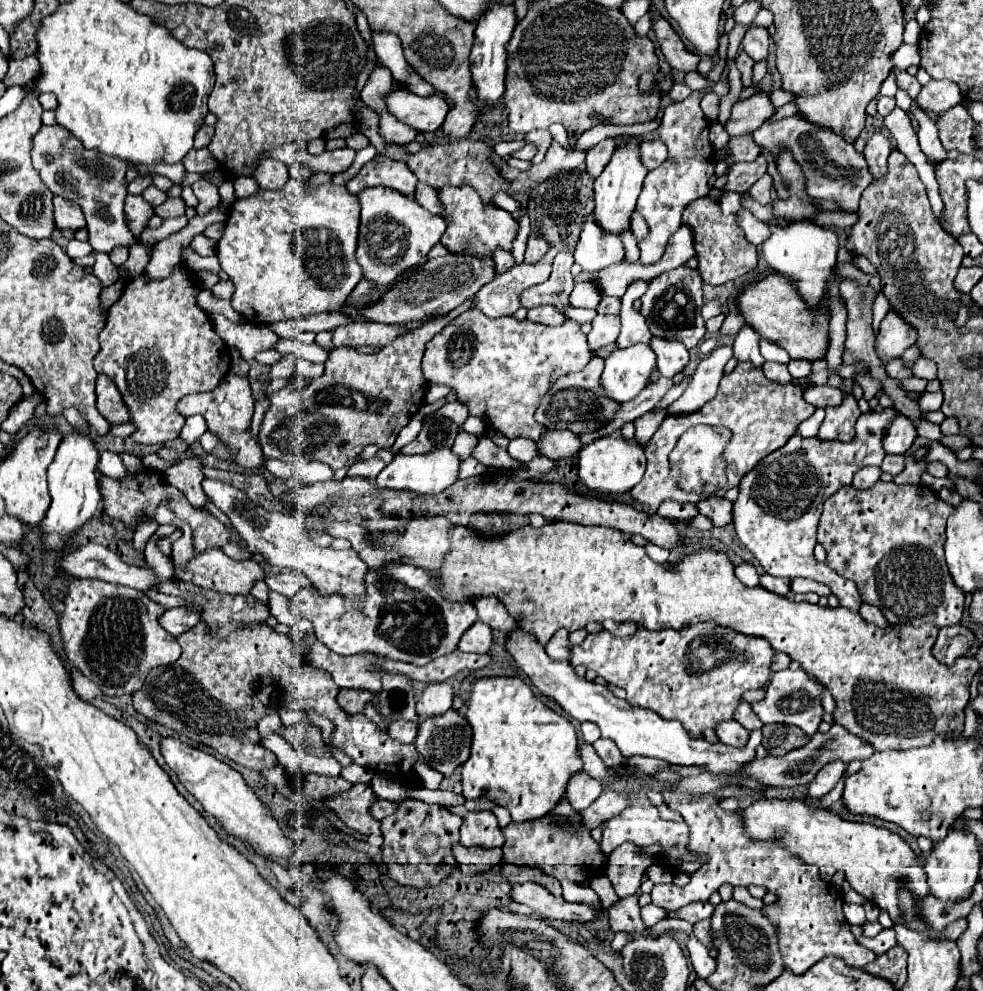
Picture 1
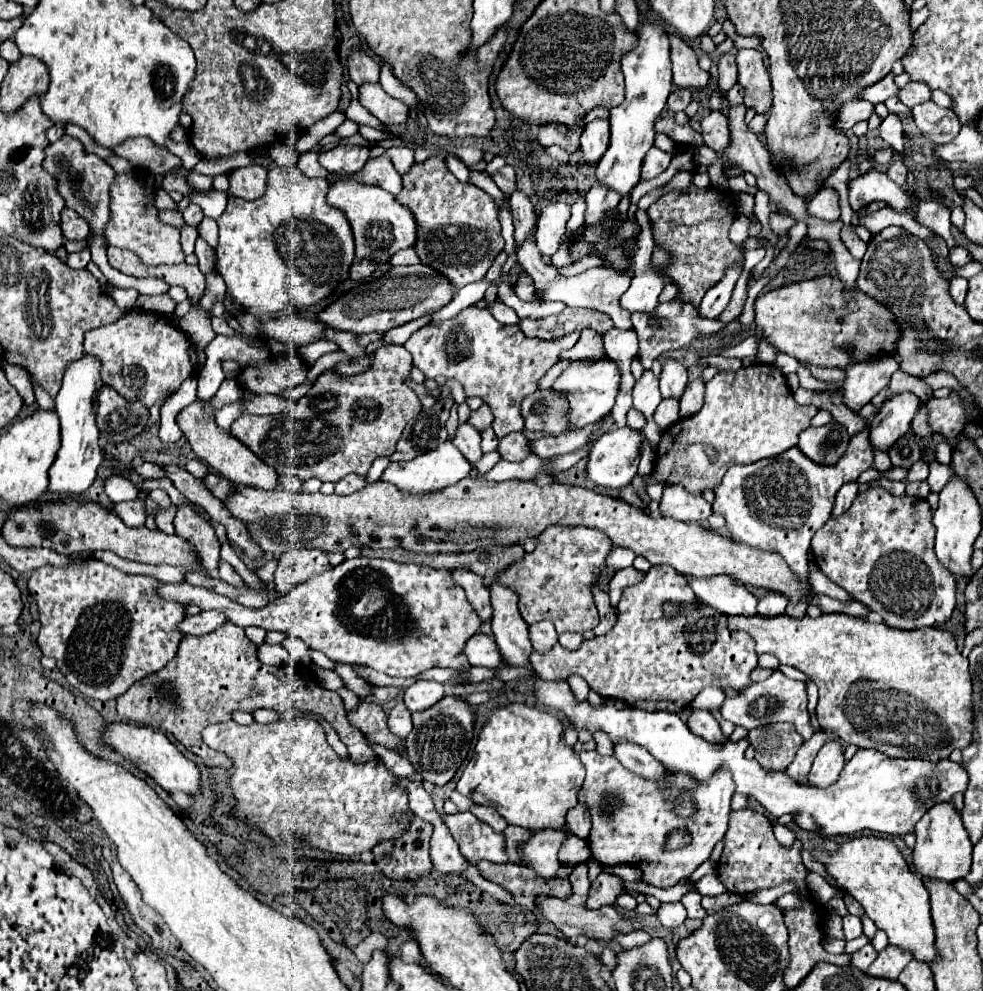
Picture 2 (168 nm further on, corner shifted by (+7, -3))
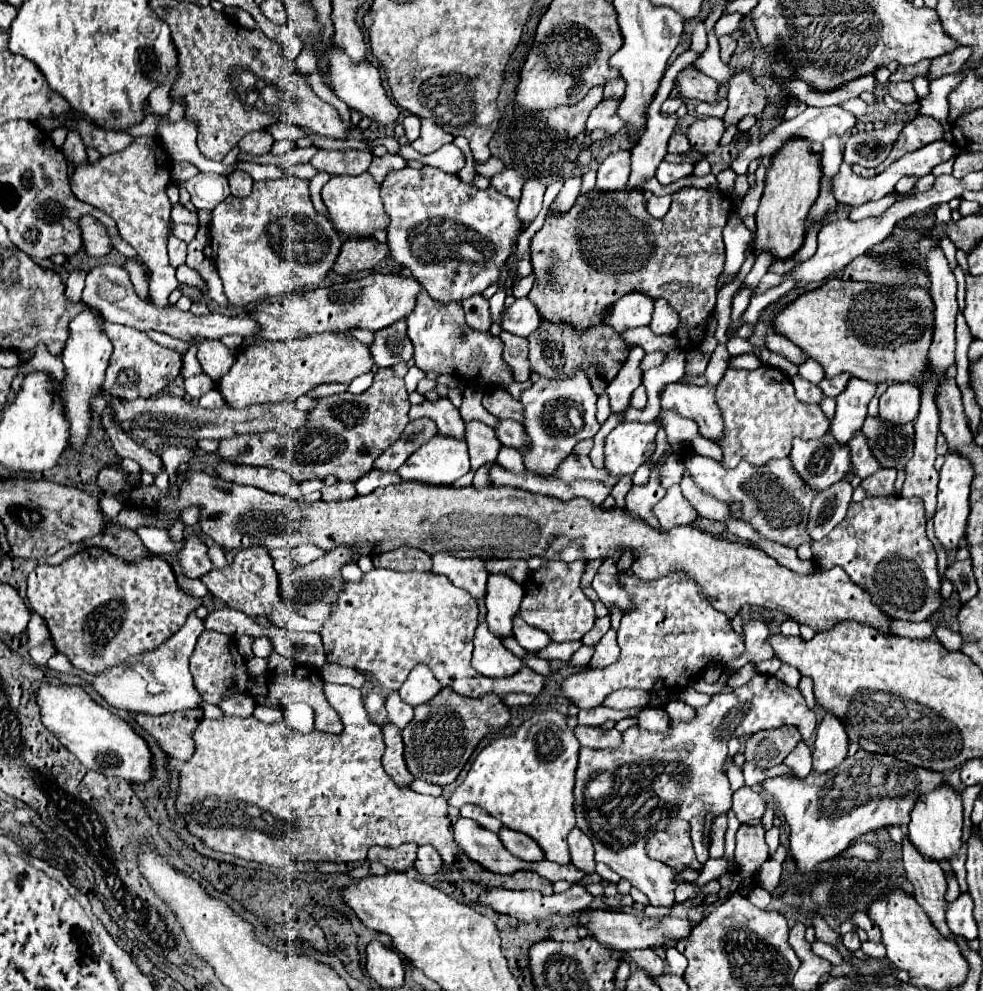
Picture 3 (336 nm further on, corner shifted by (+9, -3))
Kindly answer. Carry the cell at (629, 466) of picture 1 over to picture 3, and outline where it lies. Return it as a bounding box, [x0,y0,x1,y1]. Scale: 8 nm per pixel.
[605,422,657,478]

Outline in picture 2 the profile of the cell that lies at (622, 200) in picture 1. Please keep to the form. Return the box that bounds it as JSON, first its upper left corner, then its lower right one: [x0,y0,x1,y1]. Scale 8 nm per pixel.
[597,10,673,196]

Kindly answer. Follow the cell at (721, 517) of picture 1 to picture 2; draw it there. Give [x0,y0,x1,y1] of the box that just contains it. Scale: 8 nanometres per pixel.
[659,484,711,522]

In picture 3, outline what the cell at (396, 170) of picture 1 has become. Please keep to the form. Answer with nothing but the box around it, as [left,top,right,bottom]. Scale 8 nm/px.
[369,154,407,184]

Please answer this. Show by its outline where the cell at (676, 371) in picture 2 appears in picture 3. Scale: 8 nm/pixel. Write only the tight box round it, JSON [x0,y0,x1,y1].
[661,382,723,440]

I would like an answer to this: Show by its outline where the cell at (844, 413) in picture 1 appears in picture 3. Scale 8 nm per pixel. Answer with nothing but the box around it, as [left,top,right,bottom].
[791,432,851,490]

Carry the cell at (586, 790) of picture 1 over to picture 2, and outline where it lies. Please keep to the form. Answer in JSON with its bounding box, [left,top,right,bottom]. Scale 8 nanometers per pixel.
[567,804,591,840]

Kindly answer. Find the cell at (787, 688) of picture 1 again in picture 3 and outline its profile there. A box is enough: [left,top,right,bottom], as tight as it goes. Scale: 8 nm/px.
[575,674,817,907]

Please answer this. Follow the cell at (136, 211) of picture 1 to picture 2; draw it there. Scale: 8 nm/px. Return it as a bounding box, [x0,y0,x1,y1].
[105,172,185,266]

